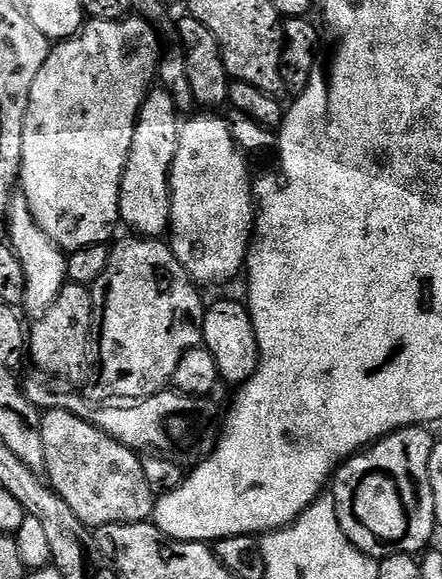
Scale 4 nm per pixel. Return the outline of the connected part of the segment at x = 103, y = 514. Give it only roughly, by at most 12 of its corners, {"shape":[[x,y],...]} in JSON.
{"shape":[[84,416],[39,422],[45,477],[88,527],[155,512],[140,454]]}

